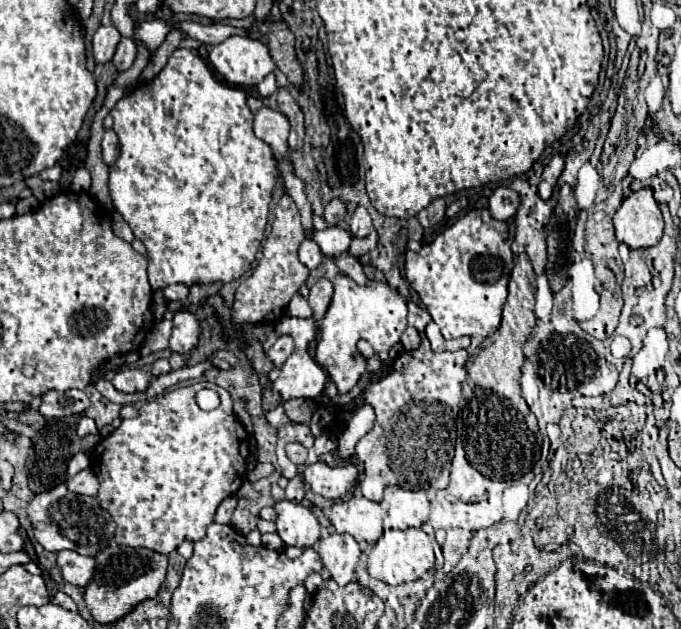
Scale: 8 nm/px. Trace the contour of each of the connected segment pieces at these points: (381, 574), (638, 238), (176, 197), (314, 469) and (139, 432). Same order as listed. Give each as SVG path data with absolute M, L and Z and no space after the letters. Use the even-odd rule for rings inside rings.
M407 528L407 530L385 530L381 538L375 542L373 550L367 556L369 574L377 580L387 584L403 584L421 578L435 562L431 538L421 528Z
M641 188L623 200L613 216L617 240L629 248L651 248L663 236L663 216L651 188Z
M177 48L159 76L121 98L111 116L115 120L113 130L119 136L119 158L109 168L109 192L115 210L147 248L151 288L163 290L169 284L191 286L241 278L263 240L277 174L271 148L253 134L247 94L215 80L209 66L191 50Z
M353 462L343 466L307 466L305 482L311 486L313 492L321 494L323 498L339 500L343 498L357 480L357 468Z
M199 382L185 388L169 390L139 408L139 416L123 420L121 426L103 438L93 448L91 470L97 474L101 488L97 500L115 522L115 542L131 548L149 548L161 554L171 554L185 540L205 538L207 526L213 522L215 510L223 498L233 496L247 476L249 438L243 424L233 412L233 400L227 390L213 382ZM201 388L211 388L219 394L219 408L205 412L197 406L195 394Z

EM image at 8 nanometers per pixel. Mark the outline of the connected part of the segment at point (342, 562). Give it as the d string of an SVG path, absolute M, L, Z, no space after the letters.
M333 532L327 538L321 538L317 542L317 554L321 556L323 566L331 572L331 578L339 586L345 586L353 580L361 550L351 534Z

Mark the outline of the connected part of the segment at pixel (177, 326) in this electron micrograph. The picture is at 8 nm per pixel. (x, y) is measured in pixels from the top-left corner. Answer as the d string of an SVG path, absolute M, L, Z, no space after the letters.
M177 312L173 318L173 332L169 338L169 350L177 354L189 354L200 335L200 323L191 312Z

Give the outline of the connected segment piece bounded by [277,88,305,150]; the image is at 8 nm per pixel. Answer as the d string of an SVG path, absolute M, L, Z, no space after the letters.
M279 88L277 94L277 102L279 102L279 110L289 118L291 122L291 134L289 134L289 148L291 150L299 150L303 146L303 136L305 136L305 114L301 110L301 106L297 104L297 100L291 96L291 92L287 88Z

